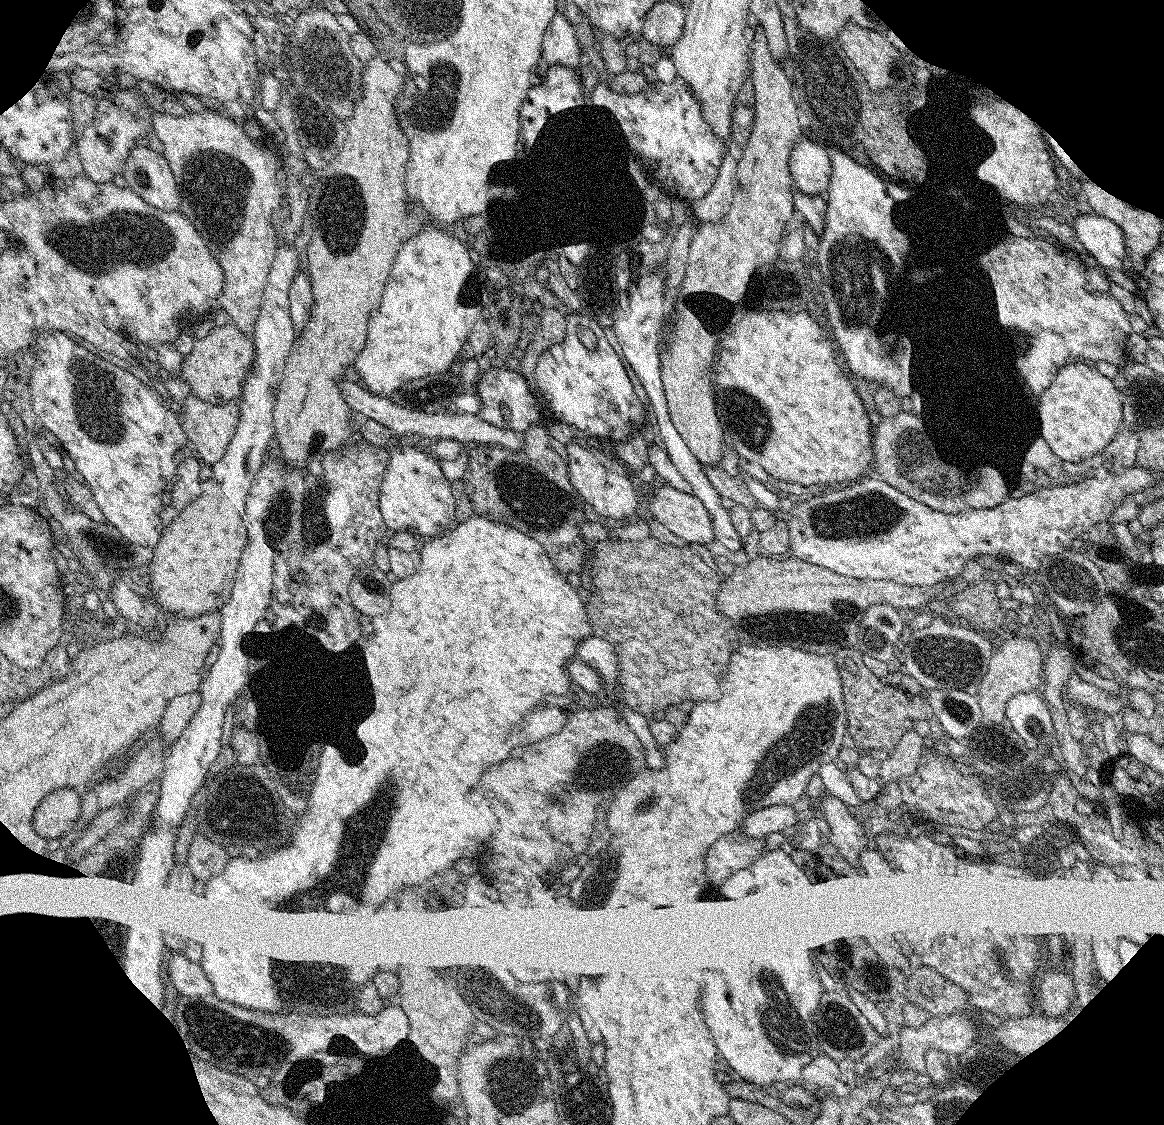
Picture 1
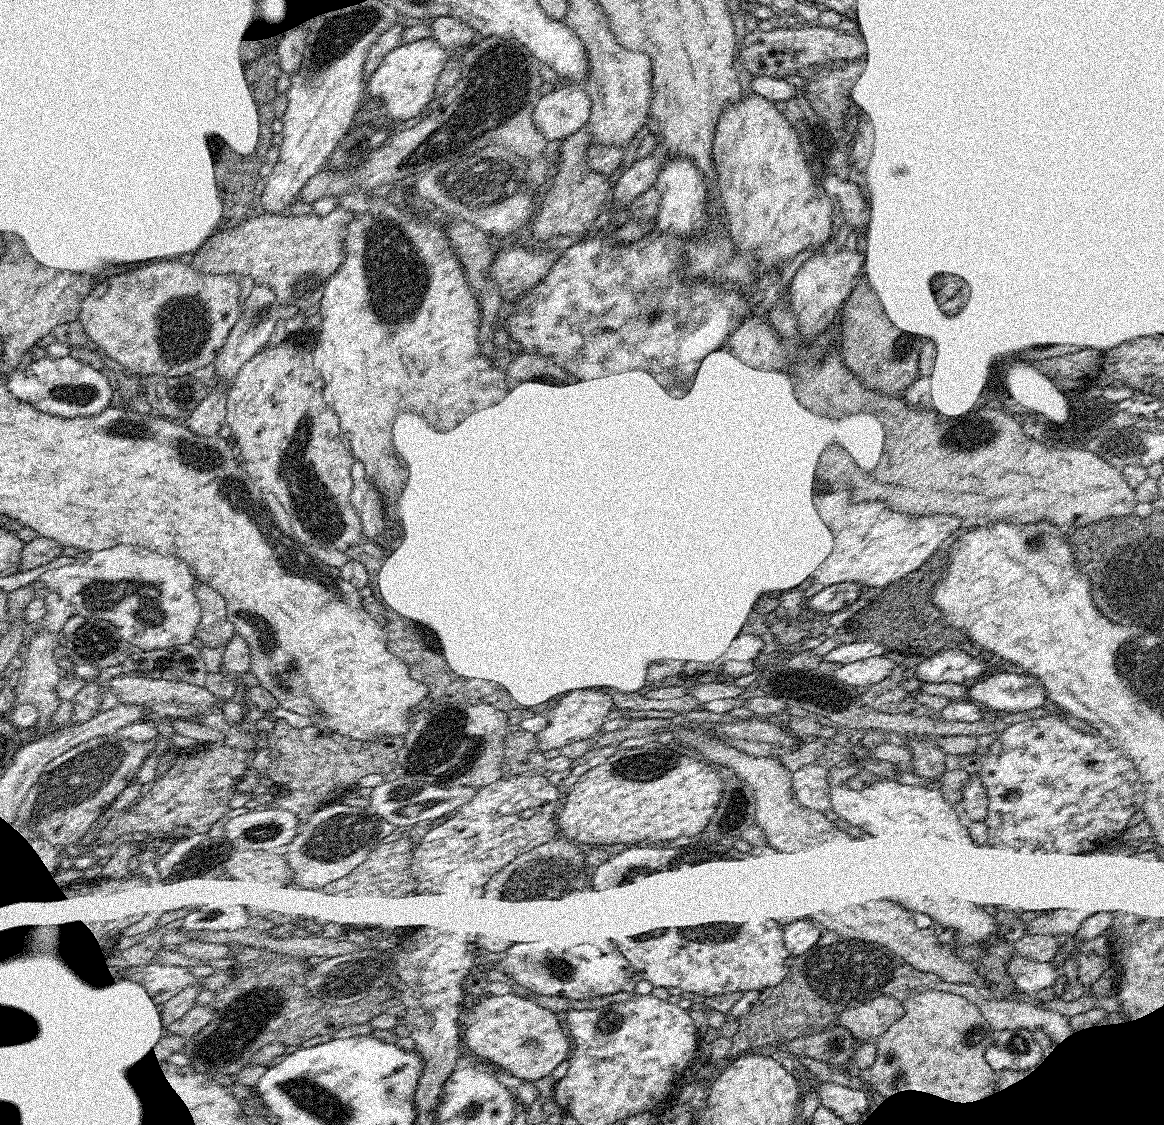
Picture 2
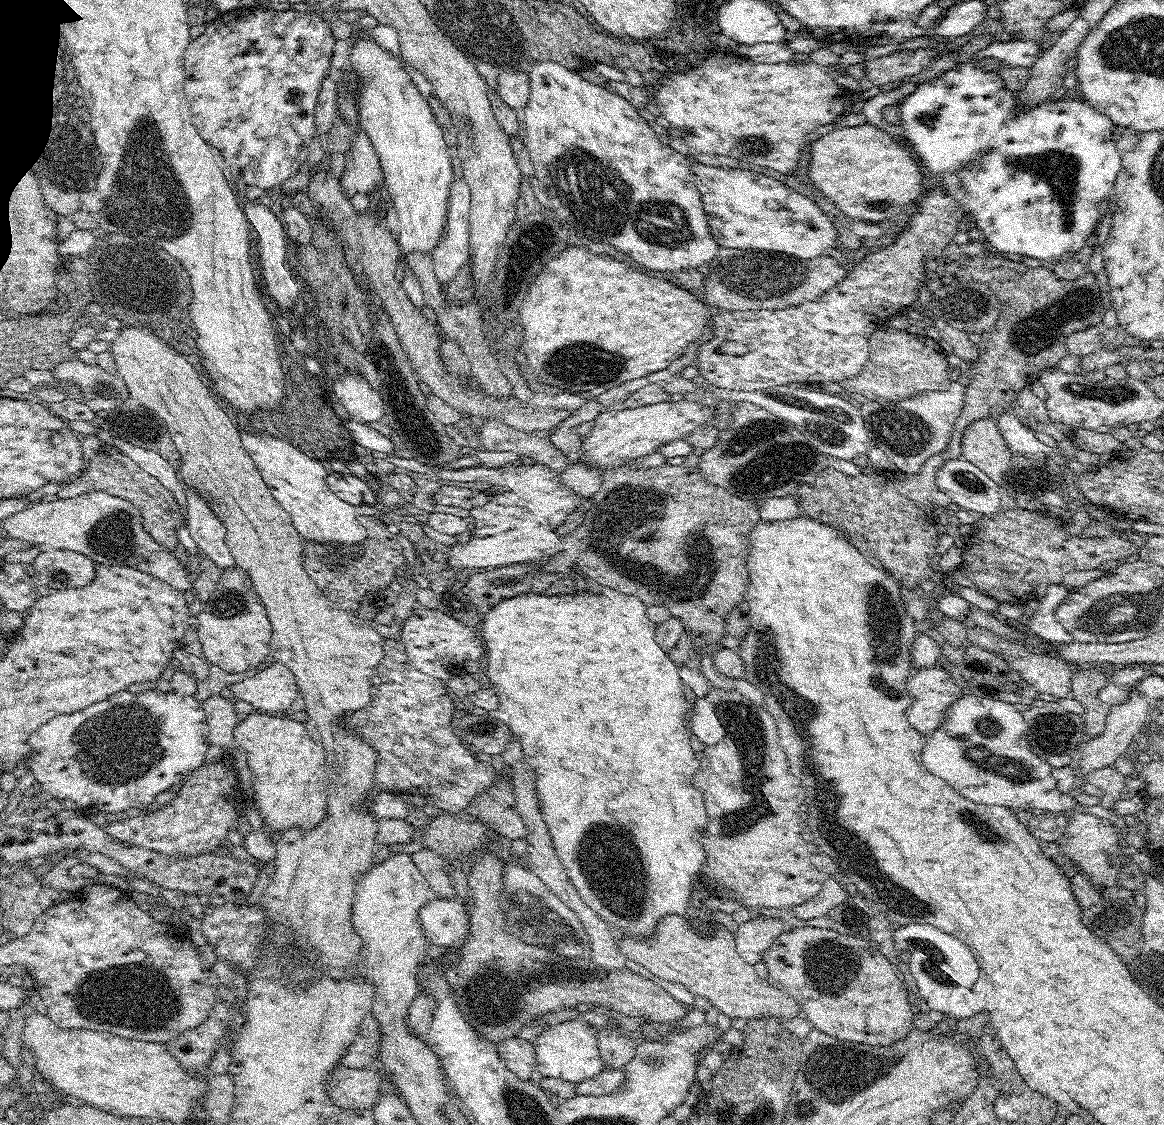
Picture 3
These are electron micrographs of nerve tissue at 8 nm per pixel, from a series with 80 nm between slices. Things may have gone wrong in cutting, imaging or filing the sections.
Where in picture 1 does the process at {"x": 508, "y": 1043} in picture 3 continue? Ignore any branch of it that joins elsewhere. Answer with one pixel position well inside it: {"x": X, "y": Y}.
{"x": 180, "y": 882}

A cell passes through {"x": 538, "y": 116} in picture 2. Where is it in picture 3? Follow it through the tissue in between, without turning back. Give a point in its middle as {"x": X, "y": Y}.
{"x": 445, "y": 922}

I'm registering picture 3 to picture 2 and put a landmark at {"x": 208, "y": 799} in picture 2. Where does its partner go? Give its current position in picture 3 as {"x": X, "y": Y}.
{"x": 1001, "y": 540}

